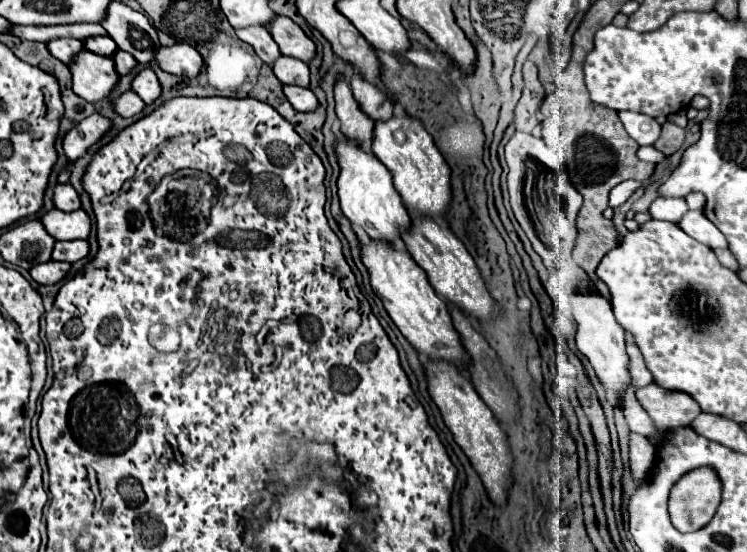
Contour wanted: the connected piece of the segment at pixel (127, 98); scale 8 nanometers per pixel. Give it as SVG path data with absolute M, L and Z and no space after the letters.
M123 92L121 96L117 96L113 102L111 102L113 110L123 116L123 118L131 118L135 114L139 114L145 106L145 102L141 102L141 98L135 94L135 92Z

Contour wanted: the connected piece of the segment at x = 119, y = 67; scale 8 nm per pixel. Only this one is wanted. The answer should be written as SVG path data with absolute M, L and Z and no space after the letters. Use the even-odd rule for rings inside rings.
M117 50L113 54L113 62L115 62L115 70L119 76L131 72L133 66L137 64L137 60L133 60L133 56L129 56L129 52L123 52L123 50Z

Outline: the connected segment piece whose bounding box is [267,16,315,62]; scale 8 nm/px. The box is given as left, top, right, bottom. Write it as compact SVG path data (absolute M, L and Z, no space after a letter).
M275 16L267 24L267 30L273 36L273 40L277 42L281 54L299 58L303 62L309 62L315 56L315 44L287 16Z

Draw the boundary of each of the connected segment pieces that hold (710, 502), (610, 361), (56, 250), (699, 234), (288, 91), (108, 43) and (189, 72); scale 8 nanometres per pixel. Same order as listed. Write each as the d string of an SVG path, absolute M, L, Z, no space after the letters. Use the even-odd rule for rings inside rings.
M697 468L681 476L671 488L669 514L679 532L701 530L721 502L721 482L713 468Z
M573 292L571 294L573 318L577 322L577 348L589 358L599 380L607 392L617 394L619 398L629 390L629 356L625 352L625 330L617 324L611 304L599 292Z
M69 240L69 242L57 242L53 246L53 254L51 260L59 260L59 262L77 262L81 258L85 258L89 252L89 244L85 240Z
M703 210L688 211L680 220L678 226L689 236L699 240L709 248L727 248L727 238L715 228L713 222L705 216Z
M283 86L285 98L291 102L291 106L299 112L311 112L317 108L317 98L309 88L301 86Z
M91 36L87 40L83 40L85 50L95 52L95 54L103 54L103 56L111 56L117 46L113 44L113 40L109 40L109 36Z
M181 42L173 46L161 46L155 52L155 62L161 70L187 78L195 78L203 70L201 54L193 46Z

